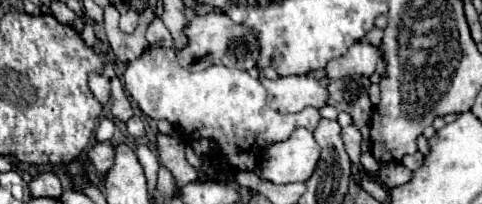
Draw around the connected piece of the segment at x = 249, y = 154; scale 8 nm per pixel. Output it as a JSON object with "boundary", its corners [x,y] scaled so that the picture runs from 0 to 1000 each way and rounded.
{"boundary":[[[307,230],[282,299],[266,309],[266,338],[257,358],[261,436],[278,475],[278,495],[290,515],[290,534],[315,574],[315,583],[349,583],[357,613],[373,642],[382,701],[436,672],[452,701],[452,770],[473,799],[473,828],[485,838],[523,838],[531,799],[539,789],[539,760],[556,701],[573,701],[581,681],[598,681],[598,662],[614,623],[639,623],[643,642],[656,632],[656,603],[668,583],[664,554],[651,525],[639,525],[639,554],[614,554],[614,564],[585,564],[577,544],[556,534],[552,515],[552,436],[544,407],[527,377],[519,377],[510,348],[477,338],[465,319],[440,319],[423,348],[394,358],[382,328],[369,319],[361,240],[336,240],[336,230]]]}

